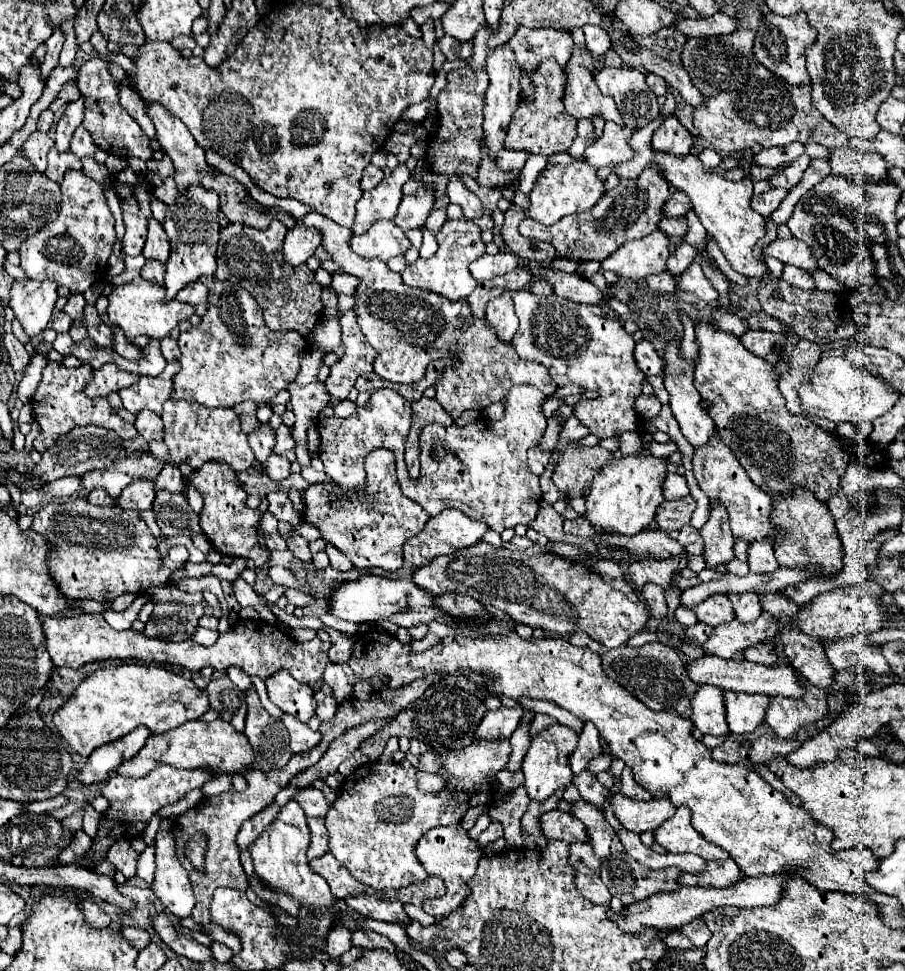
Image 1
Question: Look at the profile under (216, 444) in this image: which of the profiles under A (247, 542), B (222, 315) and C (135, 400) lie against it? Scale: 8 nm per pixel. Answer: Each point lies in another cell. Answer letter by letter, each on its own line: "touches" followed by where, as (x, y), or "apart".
A: touches (218, 459)
B: touches (201, 404)
C: touches (163, 404)

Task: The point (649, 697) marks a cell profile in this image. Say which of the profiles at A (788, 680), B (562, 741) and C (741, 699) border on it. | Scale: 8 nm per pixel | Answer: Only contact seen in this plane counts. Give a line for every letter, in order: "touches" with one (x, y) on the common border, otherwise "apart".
A: touches (687, 674)
B: apart
C: apart

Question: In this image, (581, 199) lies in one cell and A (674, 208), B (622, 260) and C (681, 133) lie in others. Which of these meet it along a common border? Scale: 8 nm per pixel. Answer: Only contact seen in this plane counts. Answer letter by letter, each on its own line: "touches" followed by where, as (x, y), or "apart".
A: apart
B: apart
C: apart

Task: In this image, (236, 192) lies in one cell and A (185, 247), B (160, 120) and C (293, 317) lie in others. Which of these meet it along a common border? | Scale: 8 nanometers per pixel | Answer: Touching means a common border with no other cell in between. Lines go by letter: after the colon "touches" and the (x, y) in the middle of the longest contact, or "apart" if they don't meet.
A: touches (216, 192)
B: touches (204, 175)
C: touches (259, 228)

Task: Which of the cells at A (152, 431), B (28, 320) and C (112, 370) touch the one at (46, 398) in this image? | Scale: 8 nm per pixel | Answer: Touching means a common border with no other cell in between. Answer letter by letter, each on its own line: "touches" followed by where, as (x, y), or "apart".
A: touches (135, 429)
B: apart
C: touches (86, 385)

